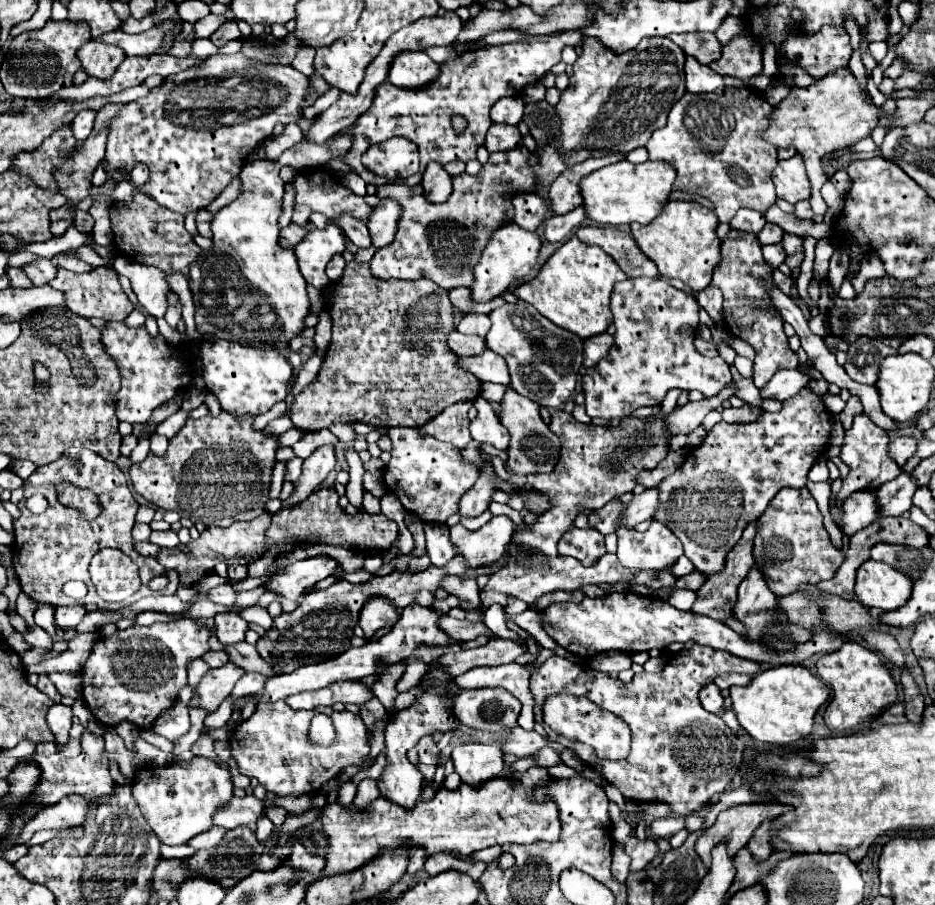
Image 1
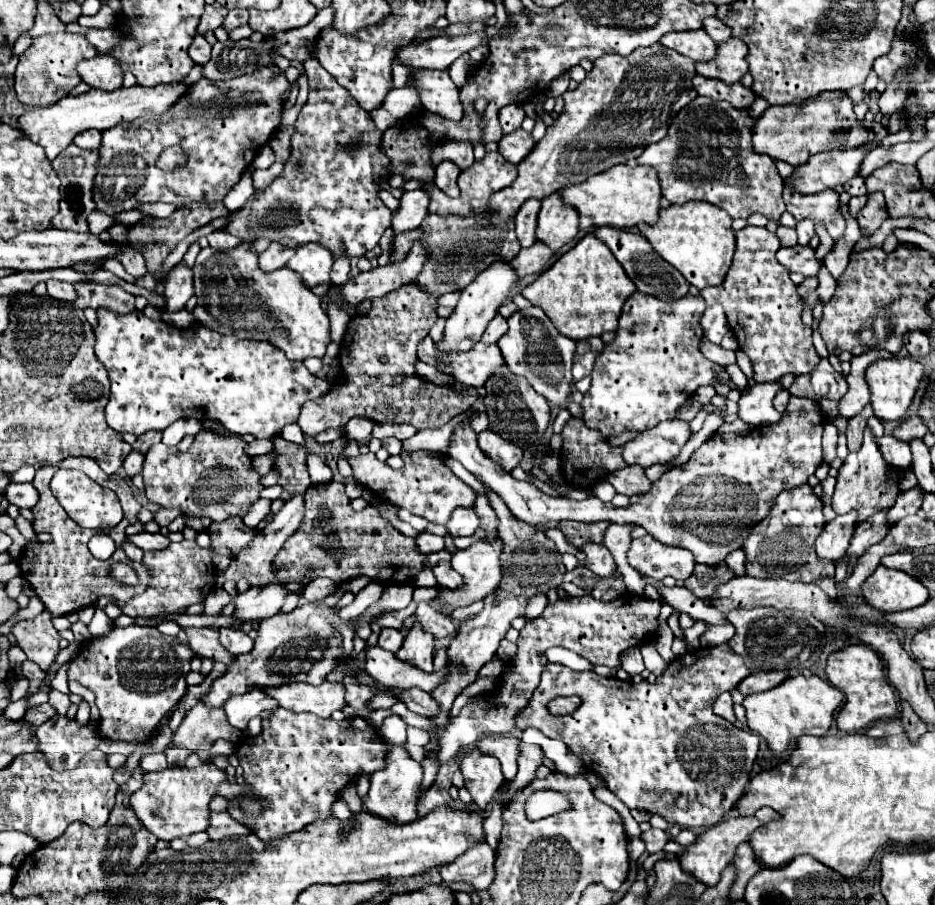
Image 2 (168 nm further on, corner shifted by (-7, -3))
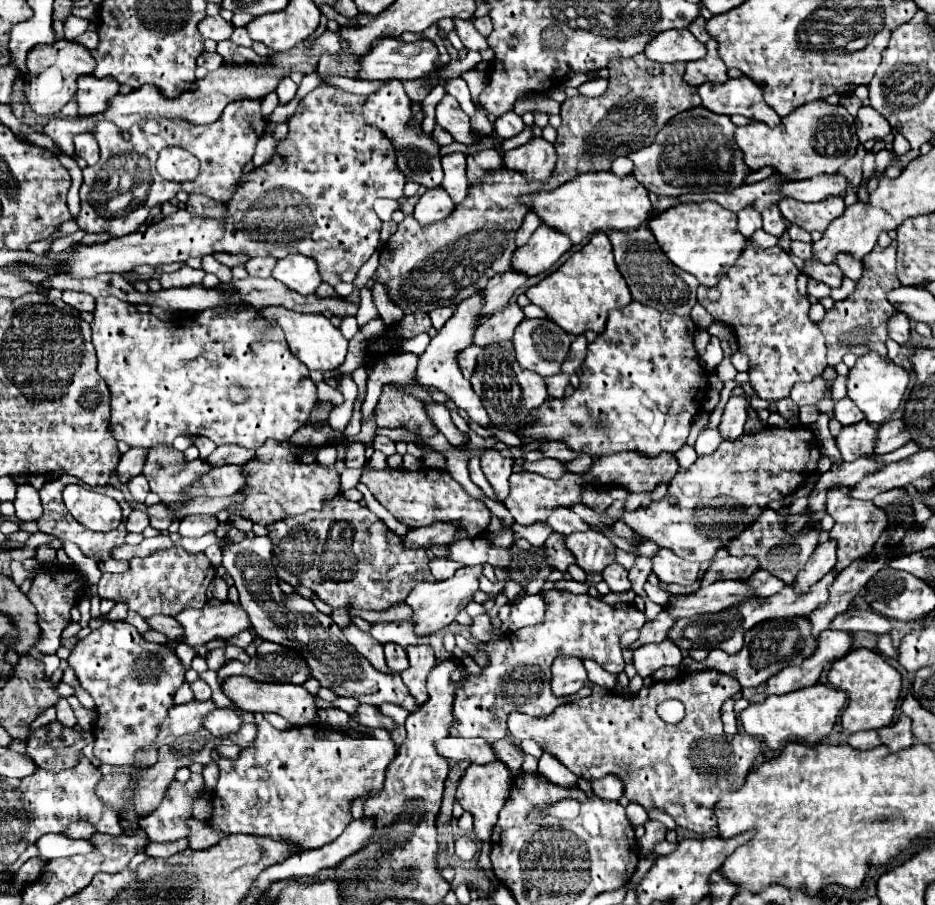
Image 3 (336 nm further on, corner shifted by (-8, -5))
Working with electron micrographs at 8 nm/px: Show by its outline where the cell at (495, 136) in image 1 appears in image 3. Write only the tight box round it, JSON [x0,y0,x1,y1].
[503,137,555,181]

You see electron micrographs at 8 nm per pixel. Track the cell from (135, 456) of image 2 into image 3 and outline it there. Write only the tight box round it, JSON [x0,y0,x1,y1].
[127,475,149,503]

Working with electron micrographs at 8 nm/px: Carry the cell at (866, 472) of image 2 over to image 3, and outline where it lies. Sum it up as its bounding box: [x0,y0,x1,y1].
[825,489,887,575]

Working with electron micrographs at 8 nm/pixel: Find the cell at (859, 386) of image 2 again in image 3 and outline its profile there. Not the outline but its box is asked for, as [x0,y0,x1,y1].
[833,397,863,427]

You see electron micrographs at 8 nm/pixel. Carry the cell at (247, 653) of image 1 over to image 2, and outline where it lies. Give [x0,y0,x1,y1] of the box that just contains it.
[186,629,234,665]

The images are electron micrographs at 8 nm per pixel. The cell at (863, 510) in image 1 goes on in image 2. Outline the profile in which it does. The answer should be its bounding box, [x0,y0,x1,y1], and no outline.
[816,513,858,561]

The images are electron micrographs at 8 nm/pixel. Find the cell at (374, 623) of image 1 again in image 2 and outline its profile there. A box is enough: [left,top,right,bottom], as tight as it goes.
[378,627,404,653]

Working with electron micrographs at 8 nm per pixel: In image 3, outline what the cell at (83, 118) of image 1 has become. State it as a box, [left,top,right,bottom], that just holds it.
[73,133,99,165]

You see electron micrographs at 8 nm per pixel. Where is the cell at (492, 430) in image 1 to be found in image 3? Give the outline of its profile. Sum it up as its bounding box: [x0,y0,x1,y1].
[481,451,513,501]

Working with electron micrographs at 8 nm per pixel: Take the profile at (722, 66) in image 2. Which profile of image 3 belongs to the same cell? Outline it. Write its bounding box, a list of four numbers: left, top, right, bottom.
[683,39,729,87]

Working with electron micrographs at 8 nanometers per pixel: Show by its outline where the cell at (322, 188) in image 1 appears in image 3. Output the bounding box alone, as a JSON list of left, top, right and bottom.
[63,83,405,285]

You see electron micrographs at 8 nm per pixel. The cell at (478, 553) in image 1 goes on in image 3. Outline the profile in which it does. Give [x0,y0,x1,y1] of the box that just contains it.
[405,565,481,637]

